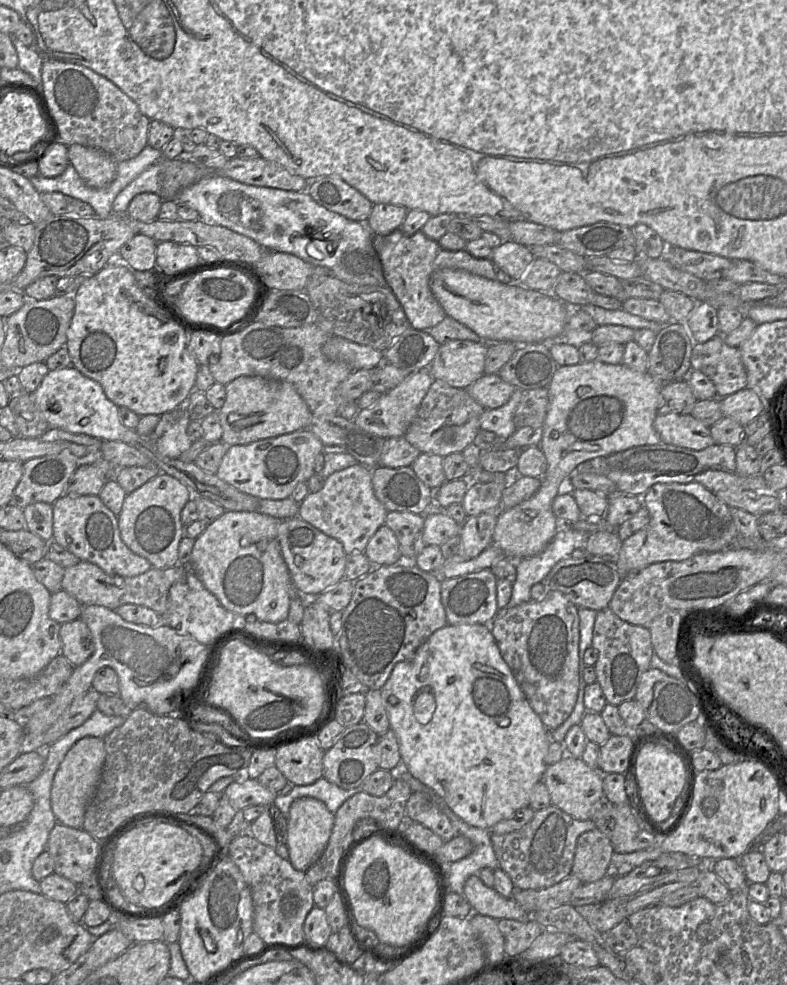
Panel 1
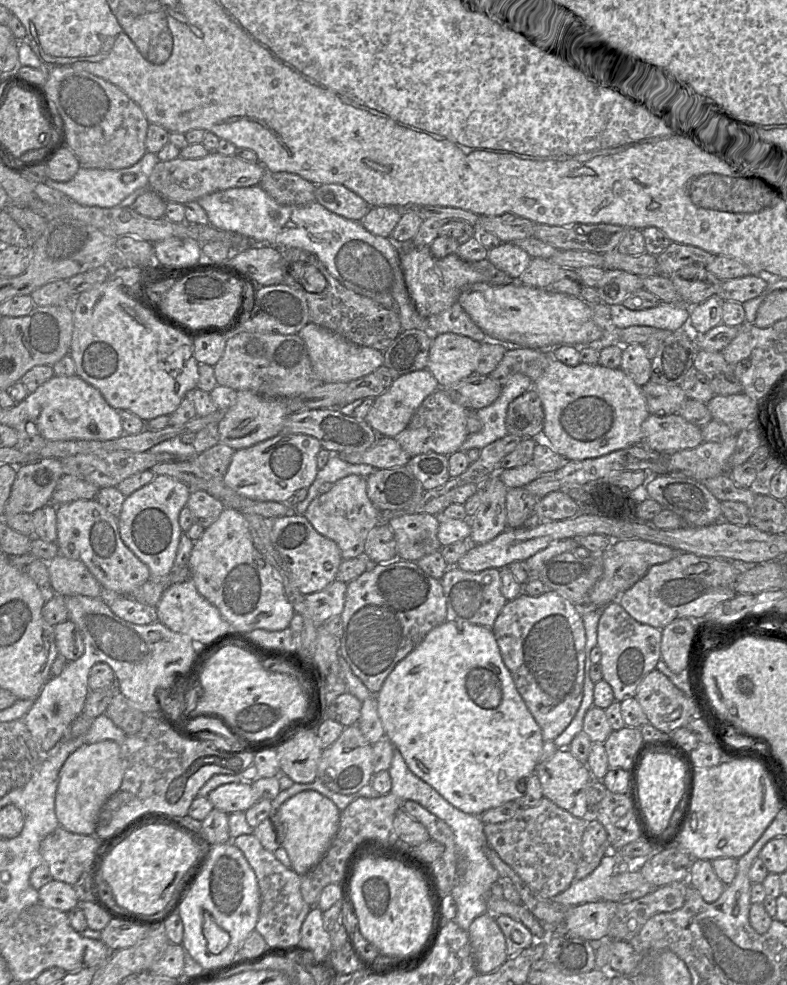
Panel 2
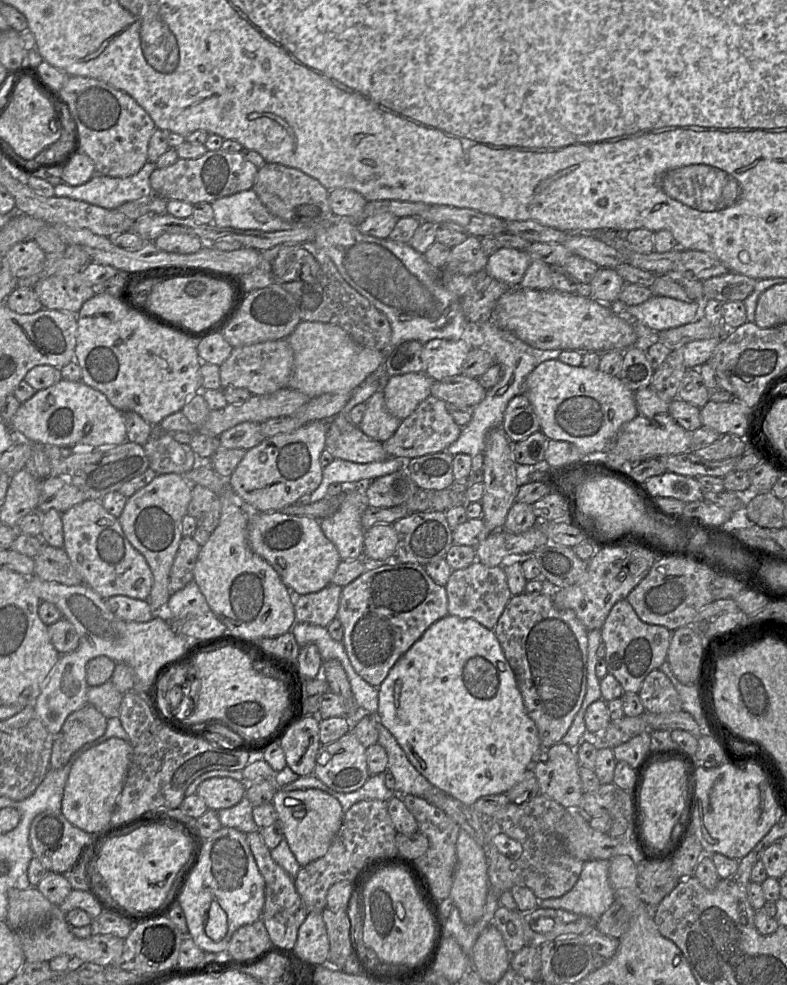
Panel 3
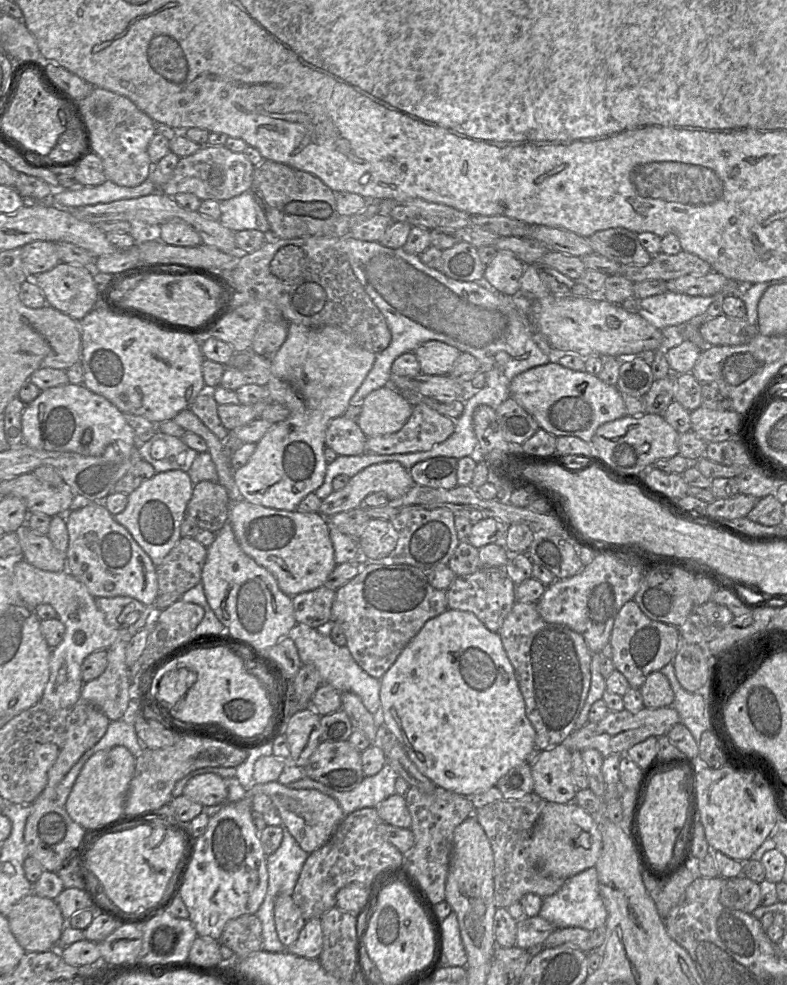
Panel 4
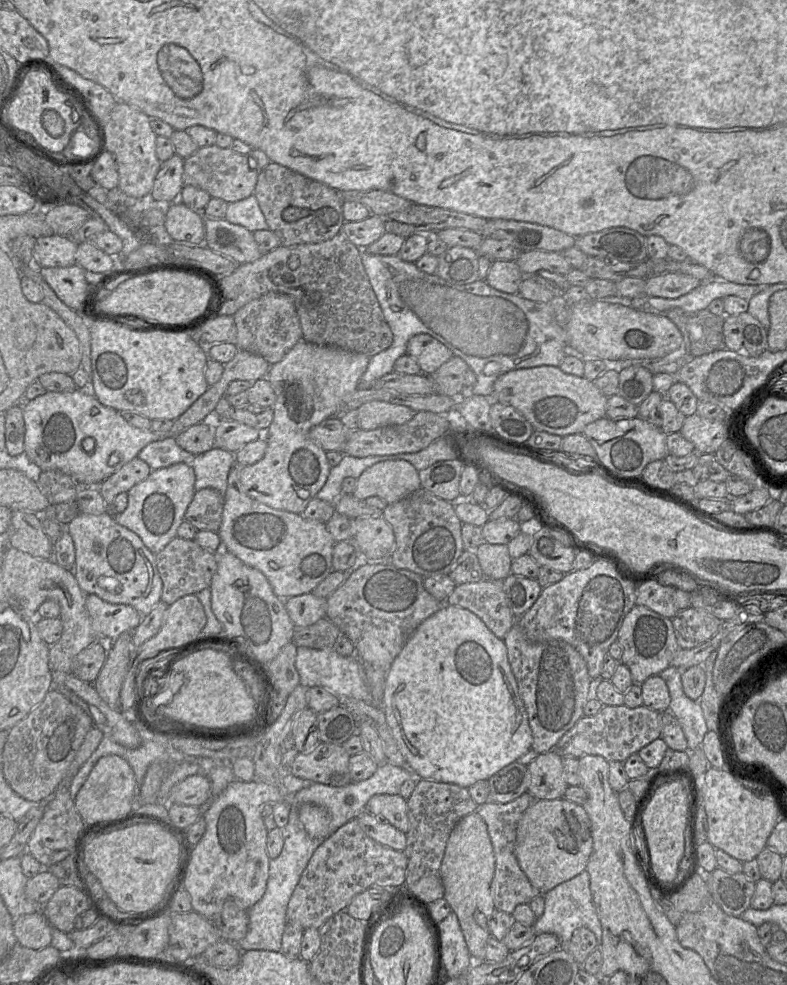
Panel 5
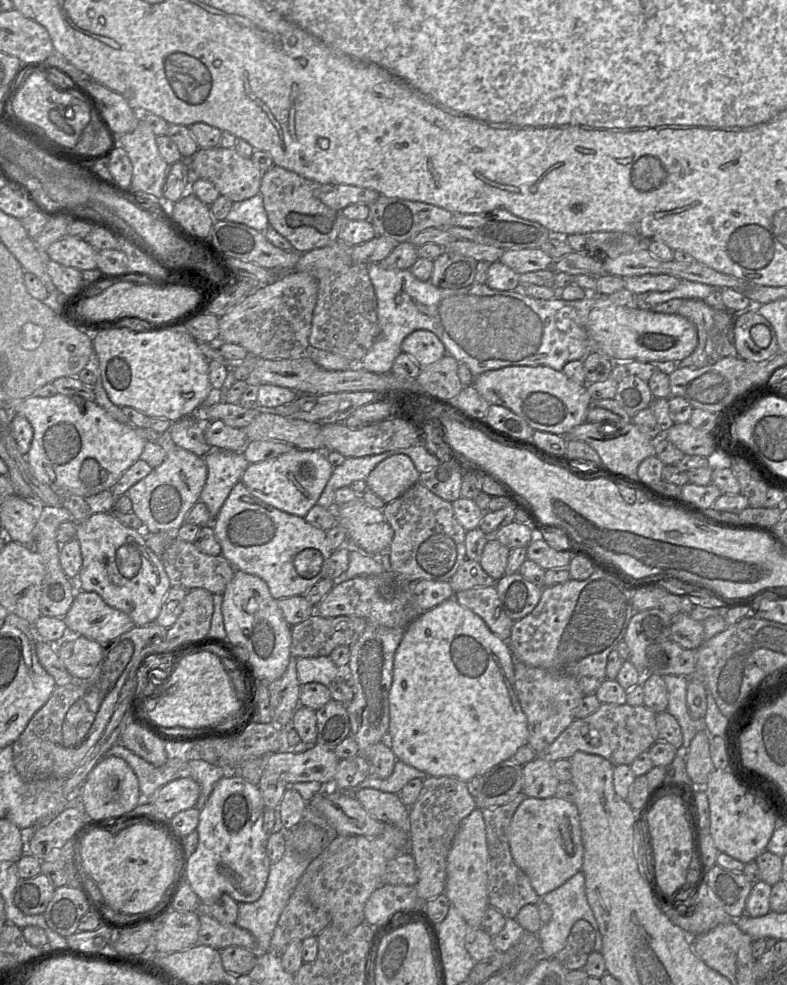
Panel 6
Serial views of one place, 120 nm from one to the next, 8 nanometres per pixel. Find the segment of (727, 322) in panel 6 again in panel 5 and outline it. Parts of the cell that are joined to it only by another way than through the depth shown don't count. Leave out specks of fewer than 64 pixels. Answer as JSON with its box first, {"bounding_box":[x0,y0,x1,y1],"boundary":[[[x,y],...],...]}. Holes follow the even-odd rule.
{"bounding_box":[660,308,726,359],"boundary":[[[673,308],[660,314],[669,318],[682,333],[687,359],[726,349],[724,316],[715,315],[708,309],[689,312],[681,308]]]}

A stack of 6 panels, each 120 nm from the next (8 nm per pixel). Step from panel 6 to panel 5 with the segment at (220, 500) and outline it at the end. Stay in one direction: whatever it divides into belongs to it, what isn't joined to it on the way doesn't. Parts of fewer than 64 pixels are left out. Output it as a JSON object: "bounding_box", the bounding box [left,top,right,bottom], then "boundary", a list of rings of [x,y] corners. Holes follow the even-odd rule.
{"bounding_box":[191,446,234,496],"boundary":[[[216,446],[196,455],[191,463],[195,473],[195,491],[213,488],[224,496],[228,474],[234,464],[234,453]]]}

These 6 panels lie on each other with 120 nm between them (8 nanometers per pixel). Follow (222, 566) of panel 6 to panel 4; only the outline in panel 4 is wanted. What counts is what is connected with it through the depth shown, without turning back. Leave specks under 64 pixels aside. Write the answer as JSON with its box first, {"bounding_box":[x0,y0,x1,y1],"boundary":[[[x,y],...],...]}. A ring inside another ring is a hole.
{"bounding_box":[155,538,207,610],"boundary":[[[183,538],[176,543],[156,567],[158,582],[155,606],[164,610],[201,582],[207,547],[194,538]]]}

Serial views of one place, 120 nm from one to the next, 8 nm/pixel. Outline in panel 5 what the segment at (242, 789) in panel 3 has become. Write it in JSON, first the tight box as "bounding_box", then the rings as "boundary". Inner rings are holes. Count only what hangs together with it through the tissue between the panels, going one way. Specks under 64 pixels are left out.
{"bounding_box":[168,775,211,807],"boundary":[[[191,775],[176,784],[168,796],[168,804],[199,807],[211,796],[211,784],[206,775]]]}

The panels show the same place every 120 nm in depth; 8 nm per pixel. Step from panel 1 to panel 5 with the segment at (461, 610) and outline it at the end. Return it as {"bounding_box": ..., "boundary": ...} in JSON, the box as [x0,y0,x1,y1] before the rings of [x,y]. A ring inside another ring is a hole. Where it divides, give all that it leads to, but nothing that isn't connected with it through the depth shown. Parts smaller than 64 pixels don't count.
{"bounding_box":[445,578,515,639],"boundary":[[[485,578],[456,585],[445,604],[471,611],[500,639],[504,639],[514,624],[515,617],[503,591],[503,580]]]}

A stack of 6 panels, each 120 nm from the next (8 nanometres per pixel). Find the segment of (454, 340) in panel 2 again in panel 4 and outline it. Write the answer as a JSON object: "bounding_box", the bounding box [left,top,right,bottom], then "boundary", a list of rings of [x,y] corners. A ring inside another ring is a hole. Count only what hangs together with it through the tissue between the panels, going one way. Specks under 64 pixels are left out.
{"bounding_box":[414,340,461,375],"boundary":[[[432,340],[419,345],[414,351],[422,374],[449,375],[461,352],[444,342]]]}

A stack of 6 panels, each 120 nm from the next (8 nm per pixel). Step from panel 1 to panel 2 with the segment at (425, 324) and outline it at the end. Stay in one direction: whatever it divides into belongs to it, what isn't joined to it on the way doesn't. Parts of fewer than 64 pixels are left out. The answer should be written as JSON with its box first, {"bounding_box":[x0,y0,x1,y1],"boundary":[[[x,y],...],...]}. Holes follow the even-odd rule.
{"bounding_box":[400,245,515,343],"boundary":[[[400,245],[400,247],[400,265],[409,296],[419,315],[428,319],[430,333],[432,335],[455,333],[480,343],[484,342],[487,339],[486,334],[458,303],[458,297],[464,288],[474,283],[485,282],[493,286],[502,286],[511,284],[515,280],[487,258],[480,261],[466,261],[457,254],[436,258],[431,254],[429,246]]]}

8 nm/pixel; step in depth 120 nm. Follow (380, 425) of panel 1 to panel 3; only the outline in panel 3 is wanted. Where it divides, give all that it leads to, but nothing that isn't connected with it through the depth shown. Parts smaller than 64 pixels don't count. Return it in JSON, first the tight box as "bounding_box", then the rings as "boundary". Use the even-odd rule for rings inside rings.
{"bounding_box":[383,372,434,420],"boundary":[[[424,372],[388,378],[383,388],[385,405],[394,417],[405,420],[427,397],[434,380]]]}

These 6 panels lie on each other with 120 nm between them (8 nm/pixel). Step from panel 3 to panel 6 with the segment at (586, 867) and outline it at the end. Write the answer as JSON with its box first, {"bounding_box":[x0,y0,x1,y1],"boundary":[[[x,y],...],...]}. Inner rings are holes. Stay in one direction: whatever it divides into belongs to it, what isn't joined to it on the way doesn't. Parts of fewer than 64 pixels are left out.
{"bounding_box":[537,871,602,957],"boundary":[[[582,871],[578,872],[557,889],[541,897],[541,900],[550,908],[552,916],[549,922],[543,924],[537,933],[541,943],[540,956],[554,957],[557,953],[559,953],[566,944],[566,940],[573,924],[578,920],[586,920],[590,923],[596,935],[594,951],[601,952],[602,935],[586,898],[585,876]]]}

